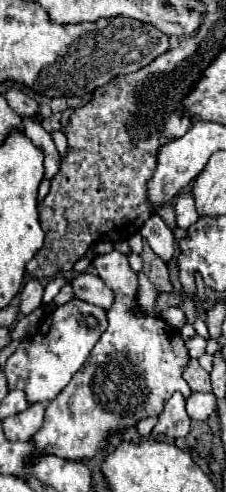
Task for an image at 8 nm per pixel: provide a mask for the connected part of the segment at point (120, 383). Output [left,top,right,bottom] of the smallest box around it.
[32,250,192,460]

